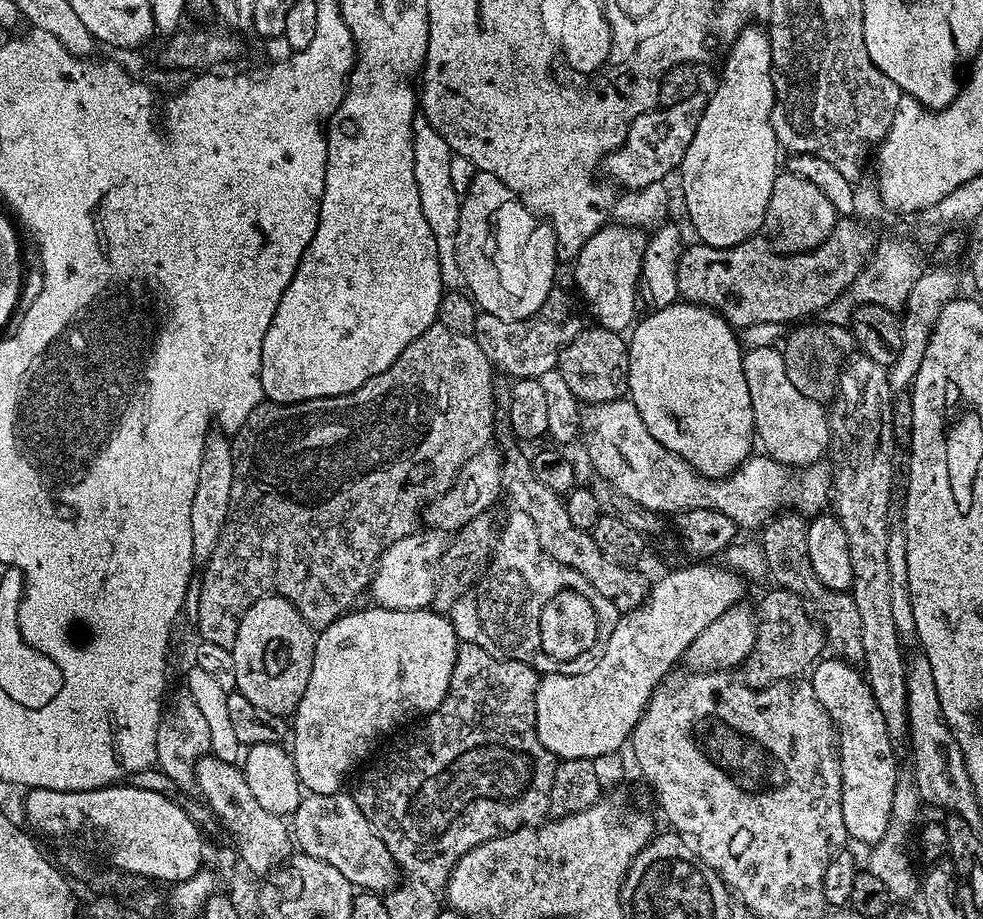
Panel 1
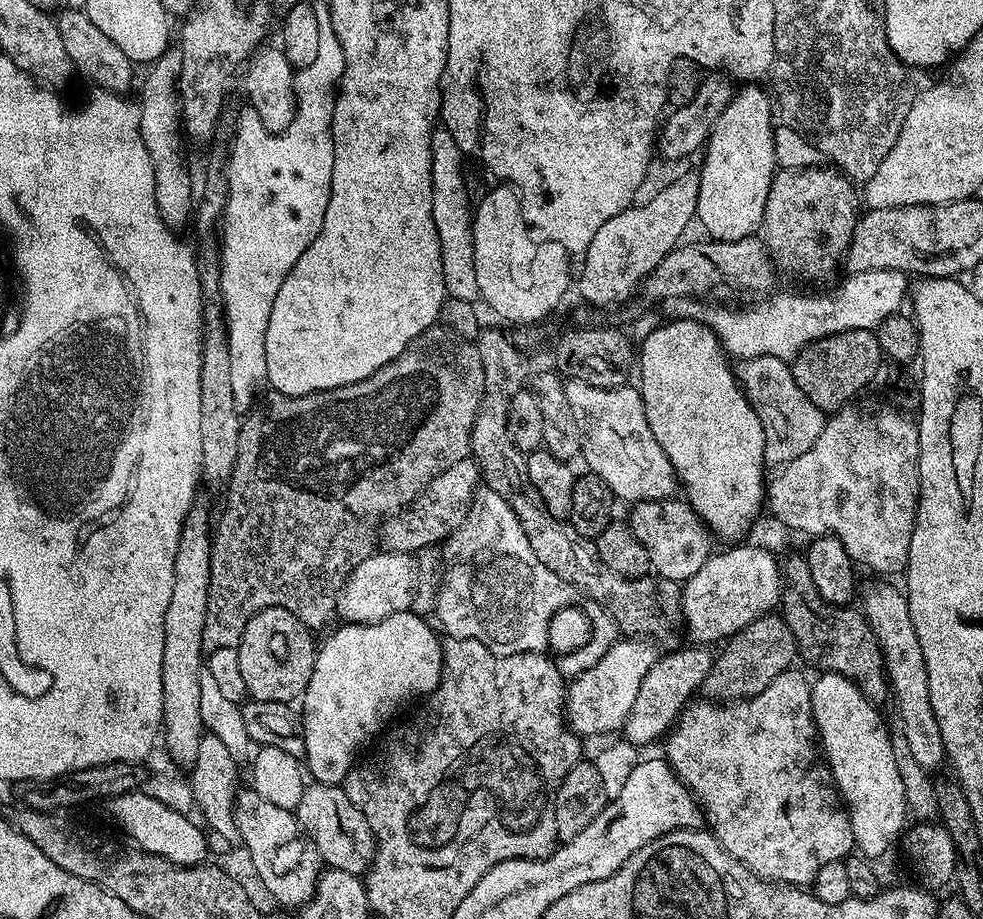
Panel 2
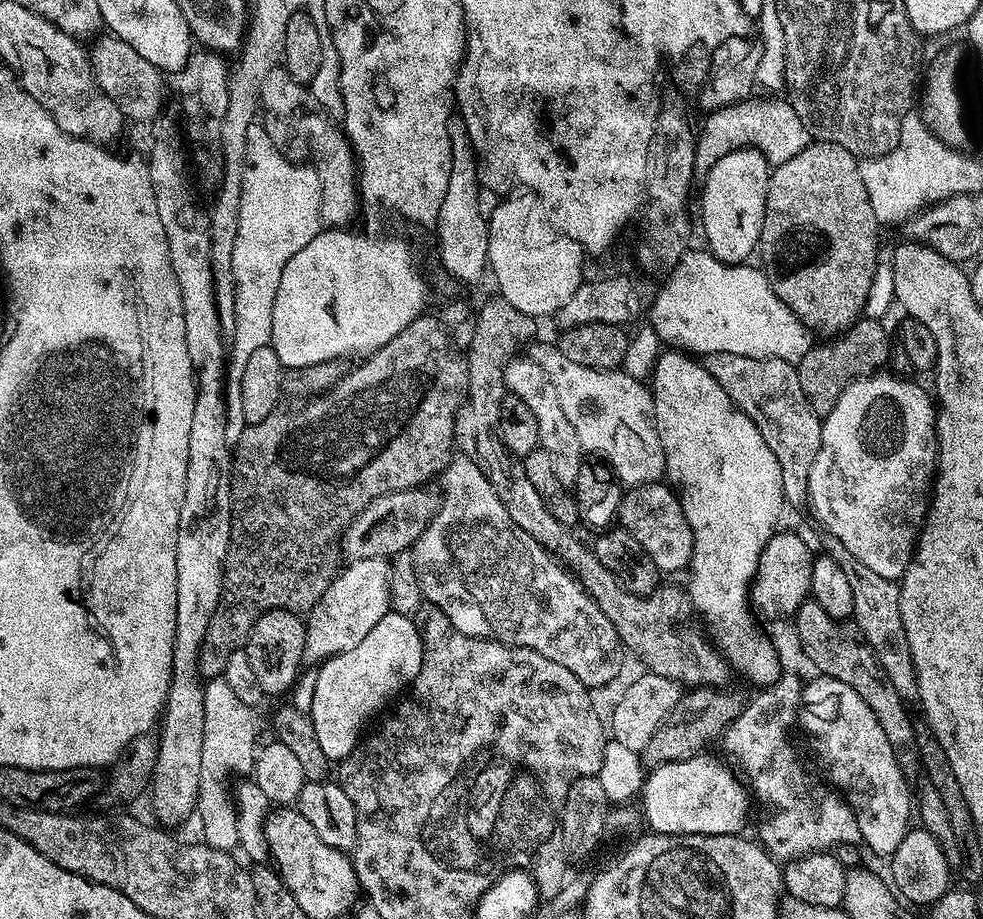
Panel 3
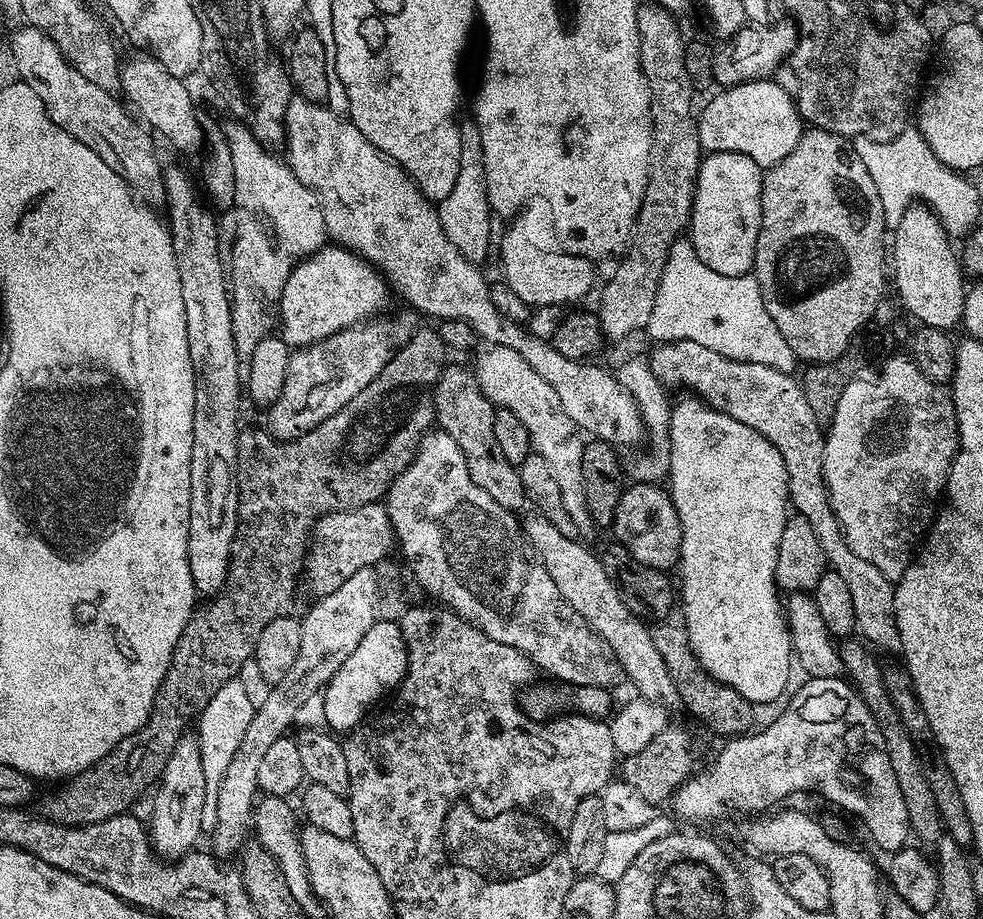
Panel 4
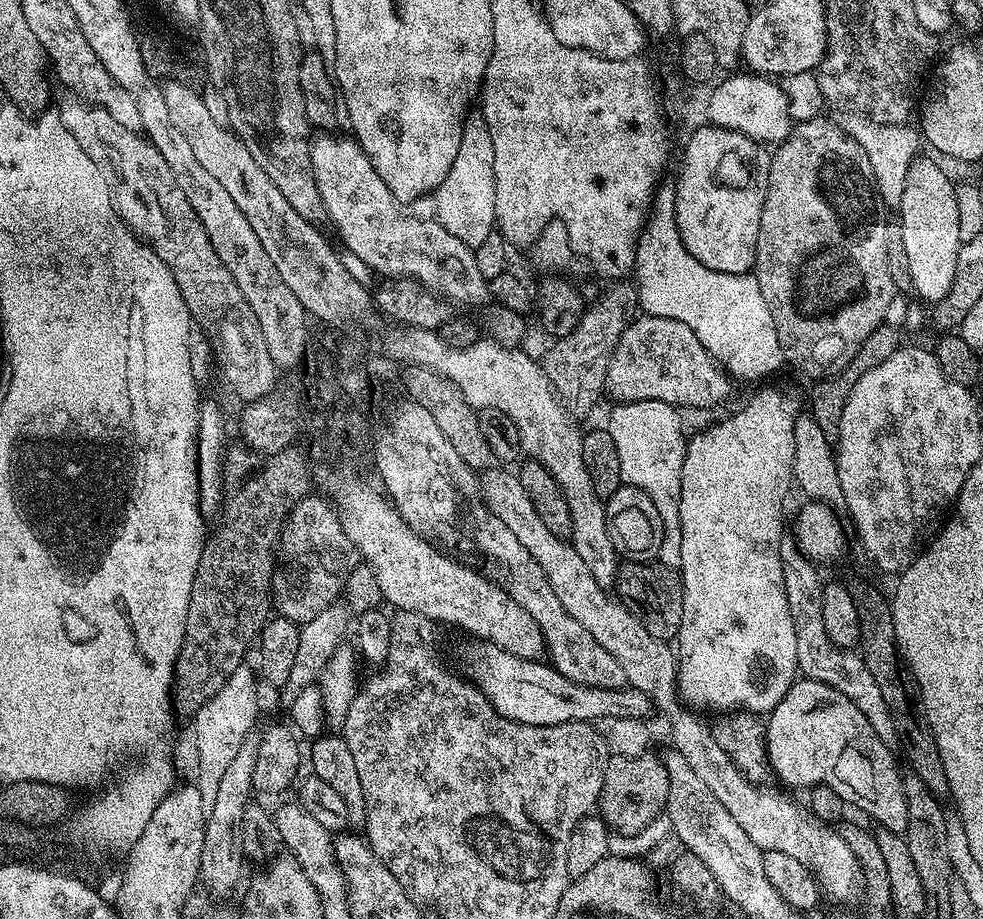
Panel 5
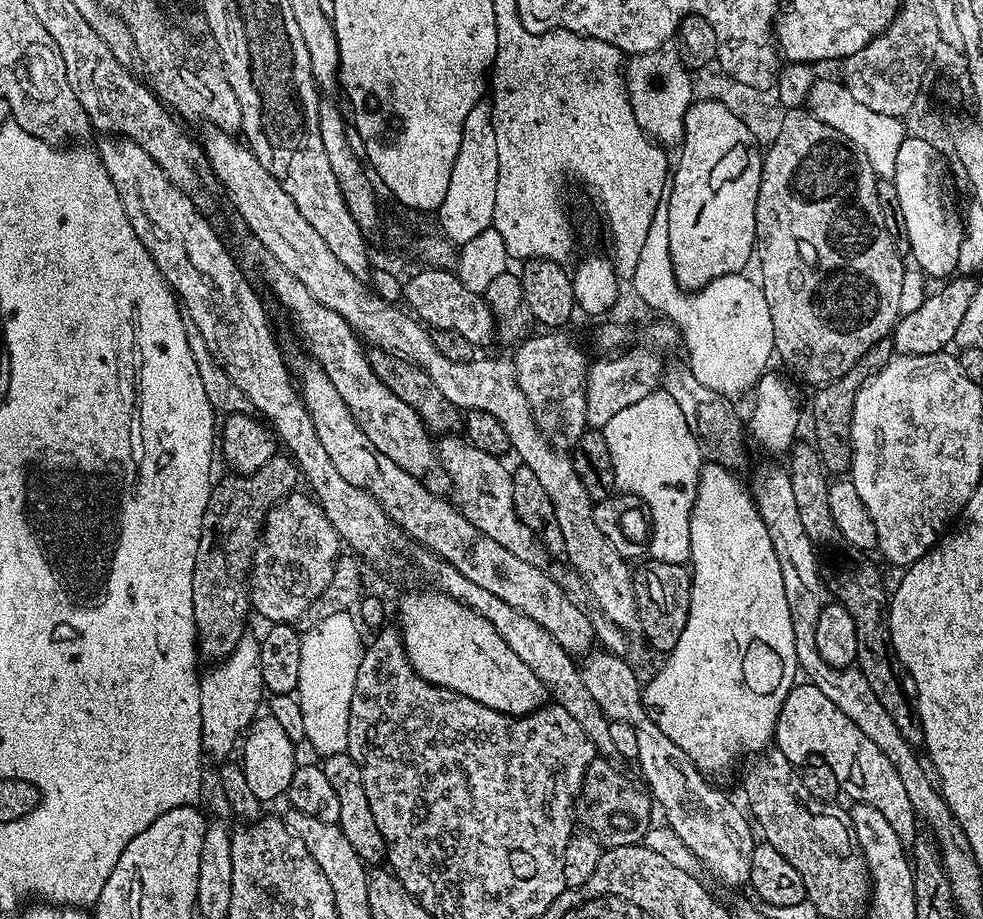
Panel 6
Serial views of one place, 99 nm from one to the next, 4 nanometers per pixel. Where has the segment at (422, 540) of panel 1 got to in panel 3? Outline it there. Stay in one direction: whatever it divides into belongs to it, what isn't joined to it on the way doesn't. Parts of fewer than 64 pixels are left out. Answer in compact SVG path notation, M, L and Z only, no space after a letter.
M362 558L353 560L347 566L341 567L336 577L330 582L326 594L318 598L318 602L313 606L311 612L306 616L306 627L304 629L304 664L310 666L319 666L332 656L337 656L339 652L350 650L382 622L384 615L390 611L388 604L392 600L392 592L388 589L388 564L389 561L384 558Z

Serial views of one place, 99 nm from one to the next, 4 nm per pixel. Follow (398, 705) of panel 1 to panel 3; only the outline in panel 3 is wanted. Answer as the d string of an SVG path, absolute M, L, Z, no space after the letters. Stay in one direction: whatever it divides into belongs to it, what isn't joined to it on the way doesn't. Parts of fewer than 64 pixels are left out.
M390 610L382 622L378 622L378 626L374 626L374 630L370 630L362 642L358 642L358 646L339 652L319 665L317 672L320 673L312 688L310 715L318 746L322 746L322 754L326 754L329 762L344 760L356 749L365 731L364 723L379 708L386 707L388 700L395 701L416 681L423 661L424 647L415 619L411 615L403 616L396 610Z

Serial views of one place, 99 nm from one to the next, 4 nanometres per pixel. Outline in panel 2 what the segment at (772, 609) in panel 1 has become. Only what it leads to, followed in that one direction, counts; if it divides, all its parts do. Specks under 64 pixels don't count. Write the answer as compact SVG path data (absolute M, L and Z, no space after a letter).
M780 614L759 616L721 648L724 649L713 659L702 689L703 695L708 695L705 697L712 702L735 702L758 695L774 682L774 678L778 678L778 674L789 671L793 667L792 659L798 656L796 640Z

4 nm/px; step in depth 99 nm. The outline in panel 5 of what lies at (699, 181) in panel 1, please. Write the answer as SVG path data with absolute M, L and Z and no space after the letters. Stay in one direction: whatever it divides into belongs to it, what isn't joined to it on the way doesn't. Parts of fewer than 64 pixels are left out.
M705 123L697 129L683 145L683 153L678 160L680 177L675 177L676 229L690 254L710 270L743 276L753 271L758 246L758 226L762 222L762 210L768 189L767 155L760 156L761 145L746 134L734 130L717 128Z

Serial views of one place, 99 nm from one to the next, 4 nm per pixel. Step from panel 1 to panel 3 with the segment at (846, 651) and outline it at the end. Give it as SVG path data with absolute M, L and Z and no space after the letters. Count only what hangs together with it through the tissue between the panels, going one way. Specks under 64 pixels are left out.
M811 598L802 602L800 609L796 611L794 623L796 623L796 636L800 639L800 648L808 655L809 662L817 668L815 671L819 675L829 676L838 682L846 682L846 686L853 688L858 694L858 698L862 698L862 702L866 702L866 706L870 706L870 710L874 710L874 718L878 718L882 730L890 742L890 750L896 752L898 766L909 782L915 781L915 776L919 777L922 772L920 766L920 745L916 742L916 724L914 719L912 720L911 714L908 713L909 705L900 697L898 690L894 690L894 685L891 684L890 678L886 678L886 670L882 670L874 650L866 642L860 627L852 620L830 618L830 614L826 614L826 610L822 610L822 606L818 606L818 602Z

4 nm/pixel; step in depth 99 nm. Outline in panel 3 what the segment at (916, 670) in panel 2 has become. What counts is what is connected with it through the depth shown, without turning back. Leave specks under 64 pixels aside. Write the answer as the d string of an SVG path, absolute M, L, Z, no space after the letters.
M830 535L823 537L823 551L850 578L850 586L854 590L854 610L852 611L852 620L862 630L866 642L874 650L882 670L886 670L886 678L894 685L894 690L906 702L919 701L920 691L918 690L918 678L914 670L914 658L910 654L910 646L906 642L906 630L902 626L902 610L900 609L900 586L897 581L882 578L882 574L874 574L867 566L862 566L838 538Z

